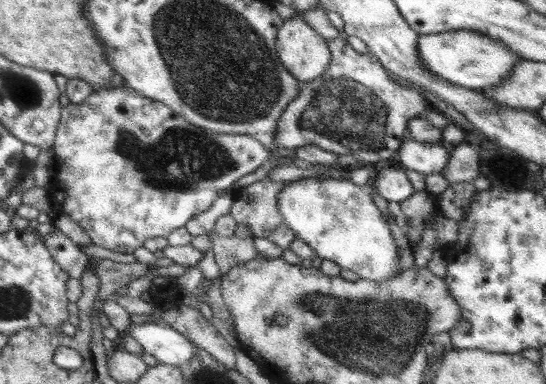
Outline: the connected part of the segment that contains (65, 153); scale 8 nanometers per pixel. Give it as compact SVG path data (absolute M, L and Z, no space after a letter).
M116 86L115 88L96 88L84 101L78 104L70 103L61 108L61 117L57 127L55 141L53 142L55 152L54 158L54 178L58 187L64 190L64 201L60 204L63 213L76 225L83 228L88 234L91 243L109 249L116 253L132 254L136 249L143 247L147 239L155 237L166 238L174 230L182 227L187 221L190 221L195 215L206 211L219 195L227 191L233 191L233 185L245 175L257 172L264 161L268 161L273 156L283 156L284 158L294 157L294 148L278 148L274 151L268 151L262 147L262 143L251 138L250 135L220 135L212 131L203 130L200 127L186 122L180 115L167 107L164 103L155 99L144 97L141 93L127 88L126 86Z

